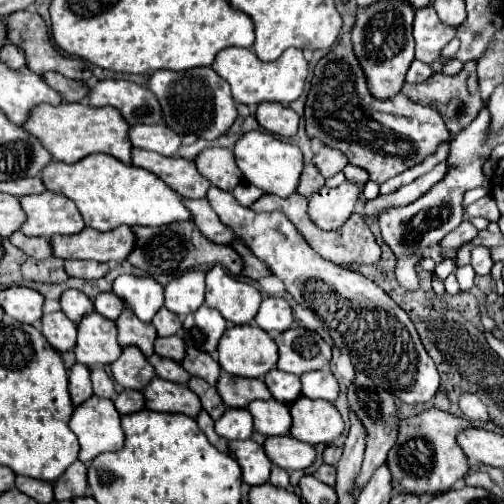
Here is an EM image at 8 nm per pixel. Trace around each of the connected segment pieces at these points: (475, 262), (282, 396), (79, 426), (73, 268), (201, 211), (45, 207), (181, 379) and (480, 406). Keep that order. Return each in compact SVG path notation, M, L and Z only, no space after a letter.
M474 245L472 249L472 267L476 271L476 275L488 275L492 269L492 257L490 257L490 249L484 245Z
M278 367L270 369L270 373L266 373L264 383L270 389L272 397L280 403L292 403L292 401L296 401L298 395L302 395L300 377L290 375L286 371L280 371Z
M92 395L78 405L70 419L70 429L80 441L80 461L90 463L104 451L118 451L124 445L120 413L110 399Z
M66 261L66 273L70 277L80 277L80 279L98 279L108 273L106 263L96 263L96 261Z
M182 197L182 203L190 211L190 215L192 215L194 223L198 225L198 229L210 241L216 241L218 245L230 245L230 241L236 239L236 235L226 225L222 225L222 221L212 211L212 207L206 203L206 199L184 199Z
M44 191L40 195L24 195L20 197L20 205L26 213L26 221L20 229L24 235L52 237L56 233L70 235L84 229L84 221L76 205L64 195L52 191Z
M156 353L148 359L152 363L152 367L156 369L156 375L166 379L166 381L174 381L174 383L188 383L190 373L176 361L170 361L166 357L158 357Z
M462 395L460 397L460 411L470 419L470 421L480 421L480 423L488 423L490 415L486 405L476 397L476 395Z

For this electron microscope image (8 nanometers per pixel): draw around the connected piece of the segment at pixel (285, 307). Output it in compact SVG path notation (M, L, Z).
M266 297L254 317L254 323L268 333L282 333L292 325L292 309L282 297Z

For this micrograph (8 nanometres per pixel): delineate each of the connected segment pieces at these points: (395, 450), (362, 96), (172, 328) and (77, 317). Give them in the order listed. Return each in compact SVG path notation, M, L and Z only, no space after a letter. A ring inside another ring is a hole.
M440 409L424 411L416 417L400 421L398 427L398 441L388 453L388 469L392 473L392 489L398 493L412 493L412 495L424 495L424 493L438 493L448 491L454 487L458 479L462 479L468 471L466 455L456 443L456 435L462 429L472 427L466 419L454 417L450 413L444 413Z
M344 33L330 53L318 61L304 117L308 137L320 139L332 149L340 149L350 165L366 169L370 179L378 185L420 163L440 141L450 139L438 111L416 105L402 93L394 99L376 99L368 91L362 65L358 65L354 57L350 33Z
M162 307L162 309L154 315L152 325L156 327L158 337L170 337L170 335L176 335L176 333L182 329L180 317L174 315L172 311L168 311L166 307Z
M68 289L62 293L60 297L60 303L62 303L62 311L74 321L74 323L80 323L86 315L90 315L94 311L92 307L92 301L78 289Z

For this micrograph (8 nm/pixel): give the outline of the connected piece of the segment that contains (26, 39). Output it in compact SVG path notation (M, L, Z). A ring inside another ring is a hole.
M30 11L10 13L8 17L4 17L4 25L6 25L6 43L12 43L12 45L16 45L24 51L26 67L30 71L34 71L36 75L42 75L46 71L56 71L56 73L62 73L68 79L74 79L74 81L88 81L92 77L92 73L86 69L86 63L82 59L62 55L60 51L54 49L50 37L46 35L46 23L36 11L32 11L32 13Z

